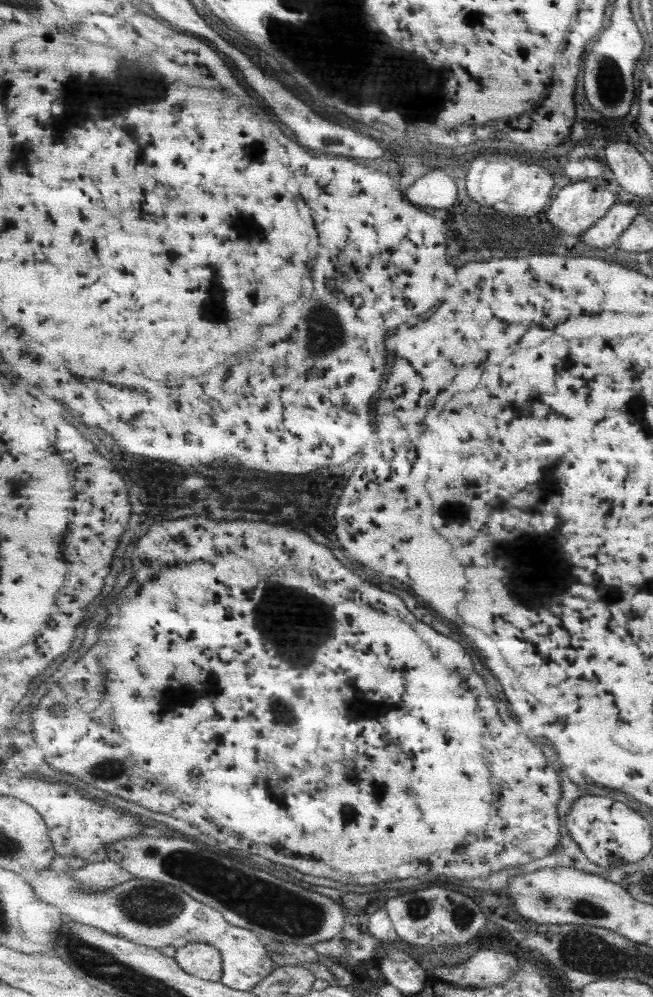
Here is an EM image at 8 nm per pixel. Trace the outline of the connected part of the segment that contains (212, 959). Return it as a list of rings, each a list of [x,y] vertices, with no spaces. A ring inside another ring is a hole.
[[[191,943],[177,950],[177,963],[189,975],[206,979],[207,981],[221,981],[223,976],[223,958],[217,947],[205,943]]]

